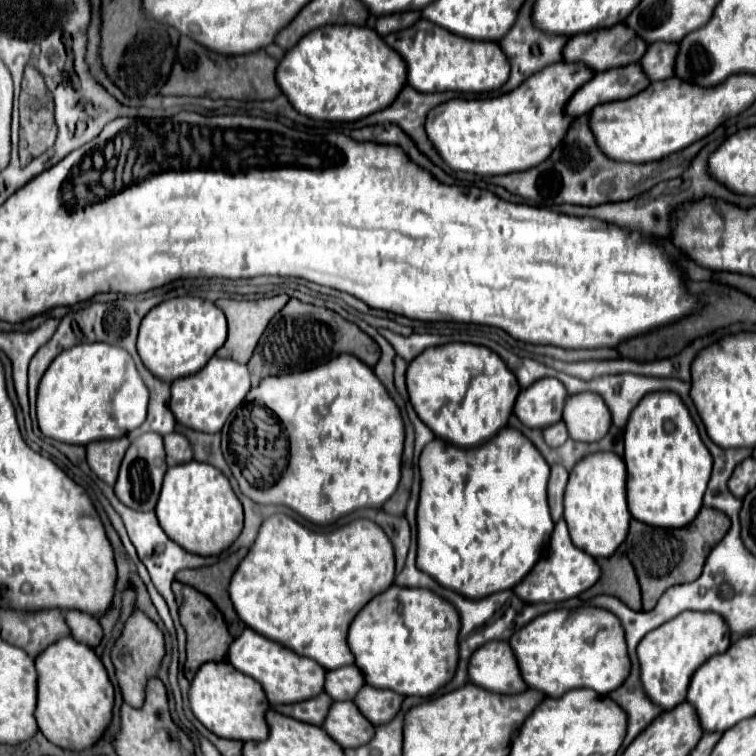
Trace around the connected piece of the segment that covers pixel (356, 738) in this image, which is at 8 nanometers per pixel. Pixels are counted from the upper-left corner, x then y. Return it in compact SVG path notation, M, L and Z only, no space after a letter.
M352 701L334 703L322 727L344 749L366 745L374 737L374 725L362 717Z

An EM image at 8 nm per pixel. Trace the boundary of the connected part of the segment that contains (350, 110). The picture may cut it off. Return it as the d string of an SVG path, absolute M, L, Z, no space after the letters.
M324 25L284 55L276 81L302 115L324 121L356 121L386 109L406 85L406 63L370 27Z

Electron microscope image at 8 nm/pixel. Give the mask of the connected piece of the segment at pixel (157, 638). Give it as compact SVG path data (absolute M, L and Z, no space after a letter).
M134 611L134 615L128 619L120 639L116 641L112 649L112 661L116 667L116 677L122 689L122 697L130 707L142 707L142 701L146 699L146 681L150 677L158 675L160 663L164 659L164 635L162 631L150 621L142 611Z

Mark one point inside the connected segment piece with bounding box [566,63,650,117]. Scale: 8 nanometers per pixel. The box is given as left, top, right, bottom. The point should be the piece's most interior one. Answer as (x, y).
(615, 84)

